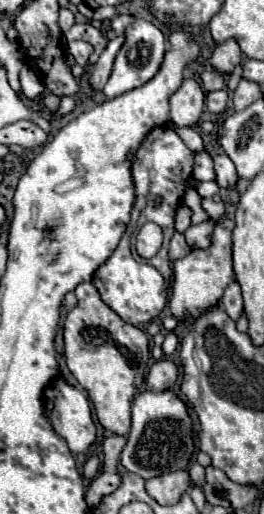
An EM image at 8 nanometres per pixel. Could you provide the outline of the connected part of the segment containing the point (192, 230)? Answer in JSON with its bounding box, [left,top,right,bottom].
[184,220,214,248]

